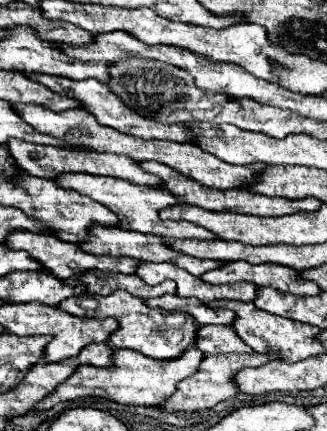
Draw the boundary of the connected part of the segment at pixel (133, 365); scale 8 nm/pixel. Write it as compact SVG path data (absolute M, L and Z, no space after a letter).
M192 346L184 350L178 358L172 360L156 360L148 358L136 350L114 350L114 366L112 368L94 368L94 366L80 366L76 374L72 374L66 382L62 382L54 394L44 398L38 410L48 410L58 402L84 398L84 396L100 396L108 398L120 404L132 404L132 406L160 406L164 404L174 392L180 380L196 374L204 354Z

